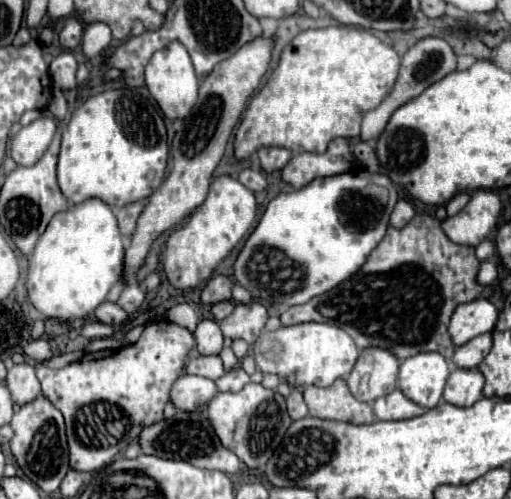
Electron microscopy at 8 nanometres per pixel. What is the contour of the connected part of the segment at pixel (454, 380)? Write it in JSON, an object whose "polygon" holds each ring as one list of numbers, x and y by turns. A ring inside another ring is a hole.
{"polygon":[[454,369,444,387,444,401,456,407,472,407,482,397,484,377,476,369]]}

